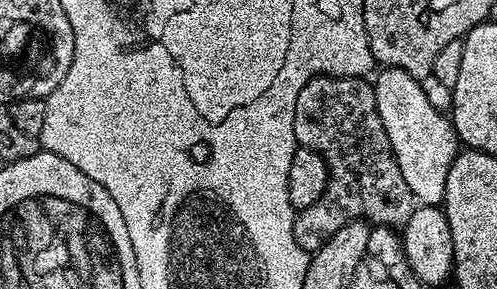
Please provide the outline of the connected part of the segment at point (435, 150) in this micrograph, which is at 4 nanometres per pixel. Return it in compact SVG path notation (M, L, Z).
M384 68L378 72L375 73L376 80L372 84L374 102L378 118L382 118L386 138L390 138L398 170L402 170L406 186L410 186L413 197L421 205L443 205L446 174L450 174L450 166L458 155L456 130L451 119L445 113L443 116L432 105L431 98L420 85L423 83L417 77L406 74L406 70L401 68Z

